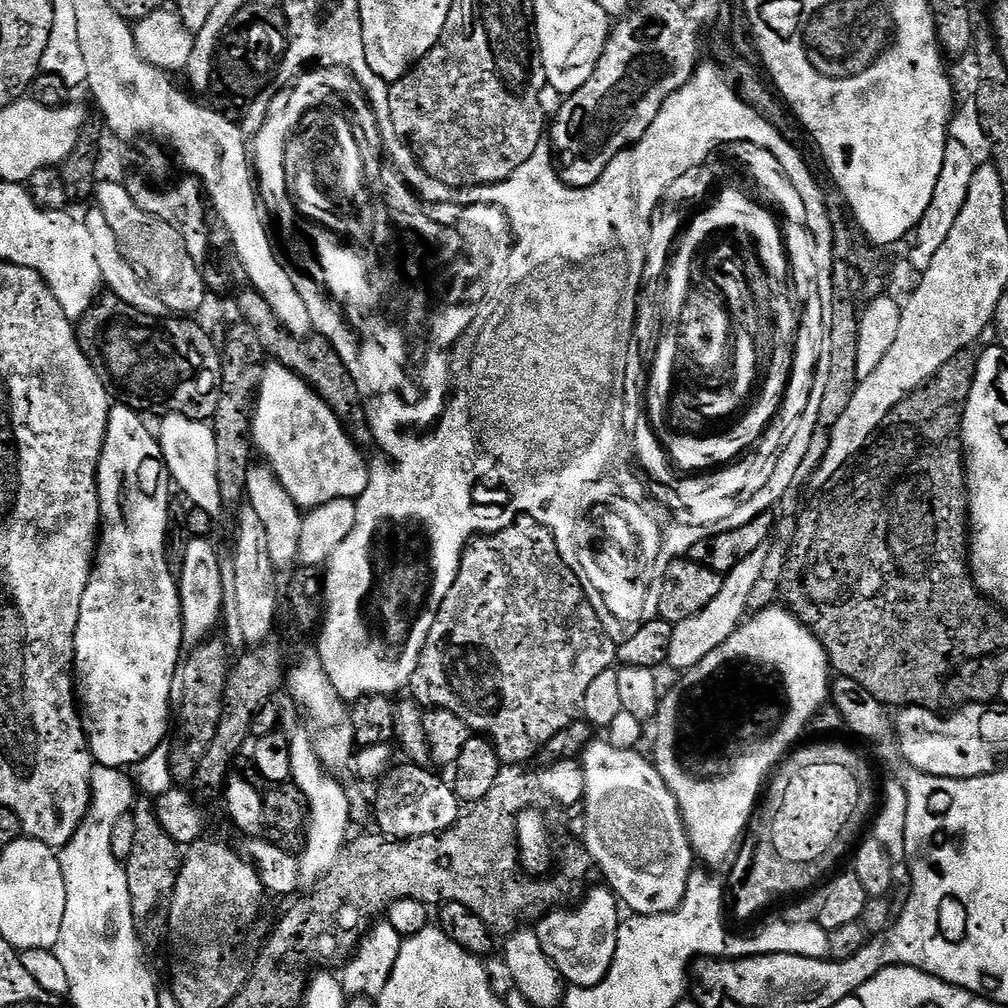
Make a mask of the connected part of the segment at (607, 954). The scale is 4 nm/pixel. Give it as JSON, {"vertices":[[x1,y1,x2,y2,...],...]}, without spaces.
{"vertices":[[601,886,592,888,588,893,583,893,584,901,577,908,572,906,560,906,543,916,535,925,534,931,538,934,538,942,542,942,542,950,546,950,546,958,550,958,552,965,560,971,561,976,573,988,589,988,606,978,610,966,614,962,614,954,618,950,620,941,620,925,622,923,621,905,618,897,611,888]]}

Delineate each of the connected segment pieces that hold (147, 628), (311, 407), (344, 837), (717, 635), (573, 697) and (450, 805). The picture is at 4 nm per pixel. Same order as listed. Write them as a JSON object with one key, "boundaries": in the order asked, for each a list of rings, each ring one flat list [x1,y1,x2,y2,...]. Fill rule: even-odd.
{"boundaries":[[[119,402,113,403,110,418,106,426,106,442,102,450,102,458,98,462,98,494,100,495,100,534,96,559,92,566,92,577,86,586,86,594,82,596,82,614,78,614,78,630,74,634,74,691,78,701,80,720,84,724,84,737,88,740,88,748,96,764,128,770,132,765,142,762,151,752,159,749,164,743,164,735,168,732,168,711,174,708,174,685,178,680,178,669,182,663,182,653,186,645,183,642,183,610,180,605,180,585,177,577,170,574,170,566,164,553,164,539,168,533,168,480,170,473,164,463,160,441,157,433,151,432,144,425,145,417,132,408]],[[275,362,264,366,260,393,256,395,256,413,252,416,252,443,255,451,264,455,263,463,271,468,286,494,290,494,301,510,311,510,335,500,356,500,368,491,370,467,360,453,363,451,344,429,344,423,301,376]],[[293,735,291,737,291,783,300,789,300,793,304,796,304,803,308,805,306,839,298,859,300,861,301,877,308,878,308,876,312,876,311,878,319,878,328,873,330,866,334,866,340,849,344,847,349,839,348,823,353,823,354,817,352,815,349,789,344,789,336,781,339,779,330,774,328,769,324,767,324,763,318,758,313,741,307,735,305,736]],[[767,547,759,548,754,550,754,554,750,554,750,558,738,562,738,566,734,566,734,570,724,576,724,585,722,590,718,590,718,598,714,598,710,606,698,610,698,614,678,622,673,627,666,661,668,666,679,670,694,667,706,654,716,652,718,646,722,646,722,642,730,638,730,634,734,634,734,630,740,627,749,611,750,590,754,590,754,582,758,582,762,574,762,562,766,562,767,553]],[[529,518,520,520,516,527,508,529,503,535,493,531,489,536,481,535,469,543,464,550,464,557,460,560,460,572,454,586,450,586,450,594,446,594,434,618,434,626,430,626,426,646,422,646,422,654,418,658,418,666,410,685,411,691,416,691,415,699,421,705,450,710,450,714,458,714,458,718,462,718,462,722,466,722,466,726,473,733,488,737,496,748,501,765,504,766,520,764,523,760,530,759,535,752,537,755,550,742,550,738,554,738,554,734,566,730,566,726,575,722,581,715,590,682,594,682,598,674,609,671,617,663,617,641,608,637,608,632,604,629,605,621,588,600,578,578,570,572,562,558,558,558,559,551,553,547,552,537,548,536,545,529,546,526,540,526]],[[403,762,389,767,374,796,374,816,383,835,393,840,409,840,426,834,445,832,462,815,462,801,451,783,443,784,427,767]]]}

